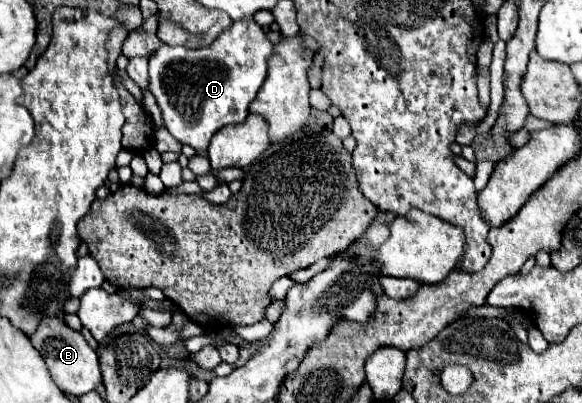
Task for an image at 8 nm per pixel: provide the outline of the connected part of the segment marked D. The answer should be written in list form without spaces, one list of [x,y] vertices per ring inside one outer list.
[[[253,18],[233,22],[231,28],[221,32],[215,42],[205,48],[161,44],[161,48],[157,48],[157,52],[149,58],[149,90],[157,98],[167,130],[181,144],[189,144],[197,150],[197,154],[203,154],[217,130],[229,124],[241,124],[247,118],[249,104],[255,100],[261,84],[267,78],[269,56],[273,56],[273,42]]]

